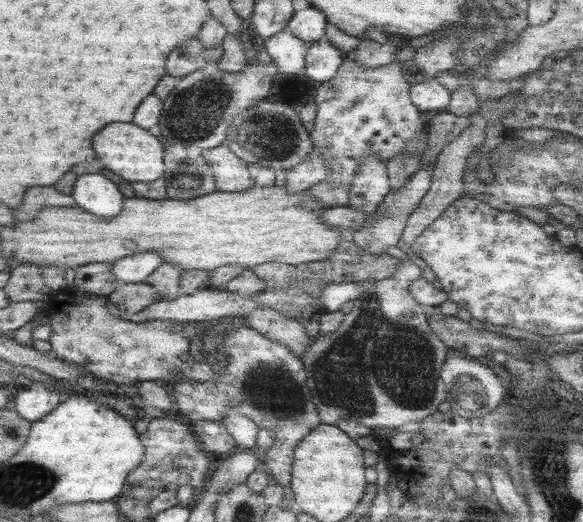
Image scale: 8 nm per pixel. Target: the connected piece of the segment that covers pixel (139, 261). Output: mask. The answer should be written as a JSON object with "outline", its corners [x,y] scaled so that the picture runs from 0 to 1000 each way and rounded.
{"outline":[[[268,481],[226,485],[220,492],[202,496],[192,508],[192,523],[199,527],[202,542],[247,542],[254,527],[261,527],[281,504],[278,489]]]}

